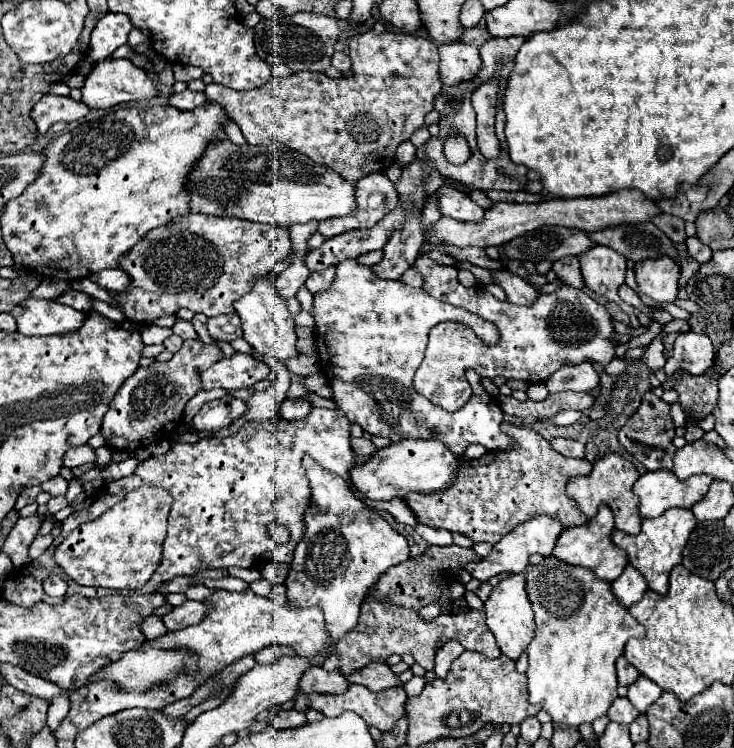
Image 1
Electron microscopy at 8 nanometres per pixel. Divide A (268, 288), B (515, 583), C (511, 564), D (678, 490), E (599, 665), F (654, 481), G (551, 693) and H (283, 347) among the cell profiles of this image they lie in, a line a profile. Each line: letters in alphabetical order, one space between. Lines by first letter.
A H
B
C
D F
E G

